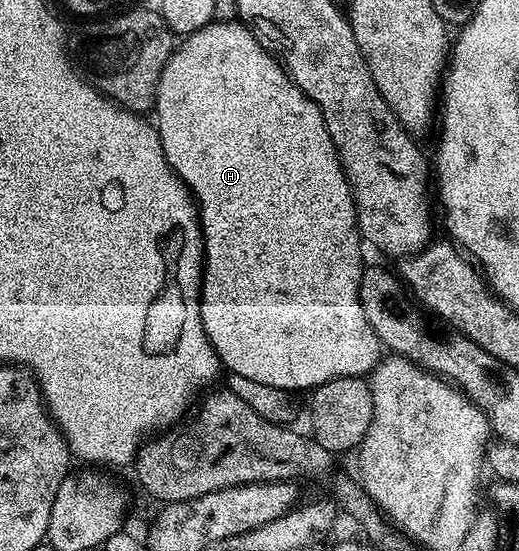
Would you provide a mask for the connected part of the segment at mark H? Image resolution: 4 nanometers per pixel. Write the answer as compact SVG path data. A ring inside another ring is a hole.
M239 20L229 22L213 21L206 28L202 28L198 32L187 35L183 39L184 42L173 49L170 60L166 64L166 68L162 68L162 76L160 83L156 89L156 105L154 107L154 125L160 132L162 140L162 152L164 158L170 164L170 168L175 172L183 182L188 186L188 191L192 193L192 197L196 199L196 209L200 212L200 231L204 237L204 269L202 271L202 281L200 284L200 311L202 312L202 328L206 332L206 336L210 340L210 344L214 348L214 352L220 357L220 365L227 373L237 373L246 376L247 379L258 380L259 383L268 384L273 388L285 390L287 392L295 392L294 390L306 390L312 392L317 386L326 384L338 377L358 377L364 378L371 375L376 365L382 361L382 347L378 336L374 332L374 328L370 328L370 320L366 320L366 312L362 312L362 300L360 299L360 277L366 265L365 259L360 259L360 246L362 247L362 239L360 230L356 226L356 201L352 198L352 185L349 184L348 178L344 175L344 169L340 163L338 152L334 148L334 140L330 136L330 132L324 123L322 112L318 108L318 104L314 104L314 100L310 100L304 95L296 85L292 82L292 77L286 73L283 66L269 54L266 48L262 48L262 44L258 44L258 40L252 31Z

